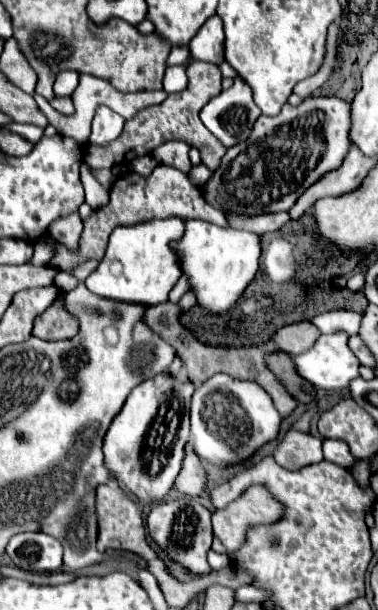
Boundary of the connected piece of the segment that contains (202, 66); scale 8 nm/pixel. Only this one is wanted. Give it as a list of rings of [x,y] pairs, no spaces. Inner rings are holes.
[[[198,61],[198,63],[190,65],[190,72],[187,72],[187,76],[189,82],[186,91],[168,95],[167,99],[160,105],[156,105],[154,109],[142,109],[138,115],[134,115],[130,121],[126,121],[122,135],[118,139],[110,141],[108,145],[86,147],[84,161],[90,167],[114,167],[114,165],[122,165],[126,161],[130,163],[138,155],[152,153],[154,147],[158,147],[160,143],[178,139],[178,141],[186,141],[188,145],[198,147],[202,163],[211,171],[215,171],[226,153],[226,147],[218,139],[214,139],[214,135],[210,135],[210,131],[206,131],[206,127],[202,127],[202,121],[198,115],[200,115],[202,107],[222,91],[222,85],[220,85],[222,75],[220,75],[218,65]],[[194,75],[198,75],[198,77],[194,77]]]

